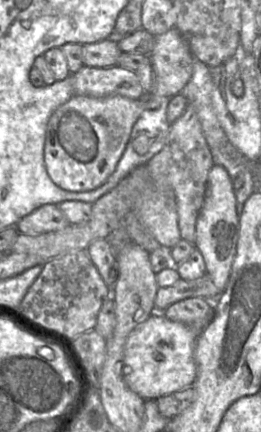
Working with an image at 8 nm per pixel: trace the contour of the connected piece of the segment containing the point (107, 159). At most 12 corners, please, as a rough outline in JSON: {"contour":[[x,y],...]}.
{"contour":[[74,95],[50,116],[44,162],[86,192],[115,171],[142,99]]}

